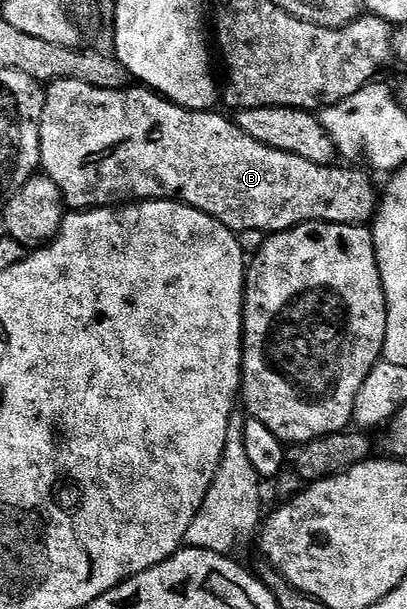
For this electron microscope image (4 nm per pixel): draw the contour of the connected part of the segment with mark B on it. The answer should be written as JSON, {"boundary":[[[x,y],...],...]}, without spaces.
{"boundary":[[[56,80],[46,89],[43,98],[43,113],[39,123],[41,138],[42,171],[53,182],[57,182],[57,190],[61,190],[64,205],[71,210],[90,210],[92,208],[110,208],[132,202],[145,200],[177,200],[180,204],[188,204],[190,208],[209,214],[217,222],[221,222],[232,232],[262,232],[274,234],[287,232],[299,224],[310,224],[312,220],[324,220],[326,224],[362,224],[366,225],[377,211],[377,192],[375,184],[363,172],[354,172],[351,168],[339,168],[330,164],[308,162],[297,154],[289,154],[285,150],[277,150],[273,146],[265,146],[257,142],[257,138],[249,138],[245,130],[235,125],[234,119],[218,116],[218,111],[194,112],[172,104],[170,100],[142,86],[128,86],[117,90],[101,90],[97,86],[89,86],[76,80]]]}

